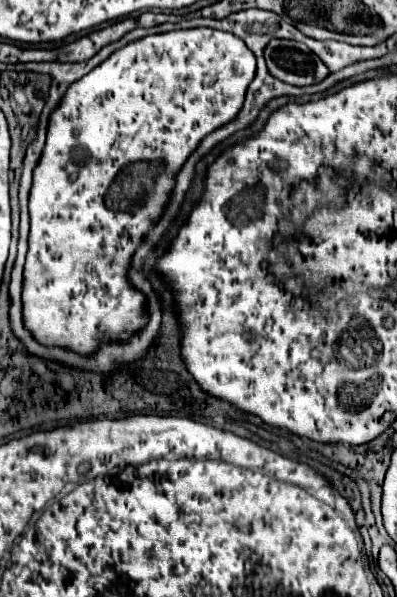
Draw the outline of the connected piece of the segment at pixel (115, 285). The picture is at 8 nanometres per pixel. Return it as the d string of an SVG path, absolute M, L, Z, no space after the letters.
M198 27L198 29L180 29L180 31L148 35L144 39L132 41L126 47L114 51L104 63L94 67L88 75L84 75L80 81L74 81L66 89L58 107L50 113L46 145L42 149L38 165L34 167L34 175L32 175L34 181L32 181L30 199L28 199L30 235L28 235L28 253L26 253L24 279L22 279L22 321L24 321L24 327L32 333L32 337L40 345L64 347L78 355L94 355L100 349L100 345L110 343L110 341L126 343L134 333L146 327L150 319L148 309L146 309L146 297L136 287L132 287L132 283L128 281L128 269L132 263L132 255L136 253L146 233L160 221L164 209L168 207L170 197L172 197L172 185L176 185L176 175L180 173L190 153L198 149L198 145L202 143L206 135L220 129L222 125L226 125L240 113L244 105L246 89L254 81L254 75L256 75L256 57L244 45L242 39L226 31Z

